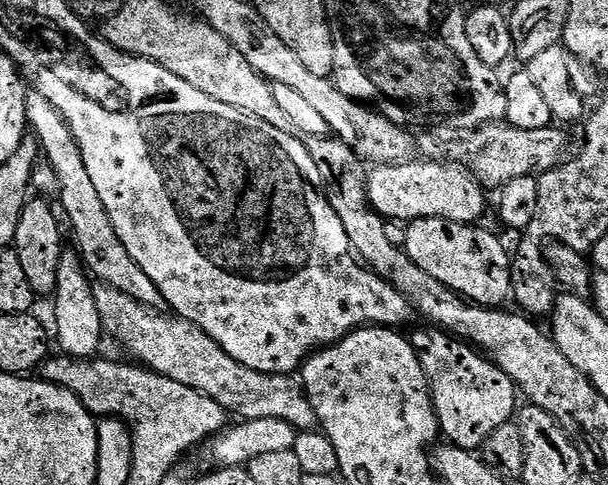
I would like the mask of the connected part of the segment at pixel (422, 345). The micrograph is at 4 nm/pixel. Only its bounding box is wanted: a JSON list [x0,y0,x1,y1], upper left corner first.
[410,326,518,449]

